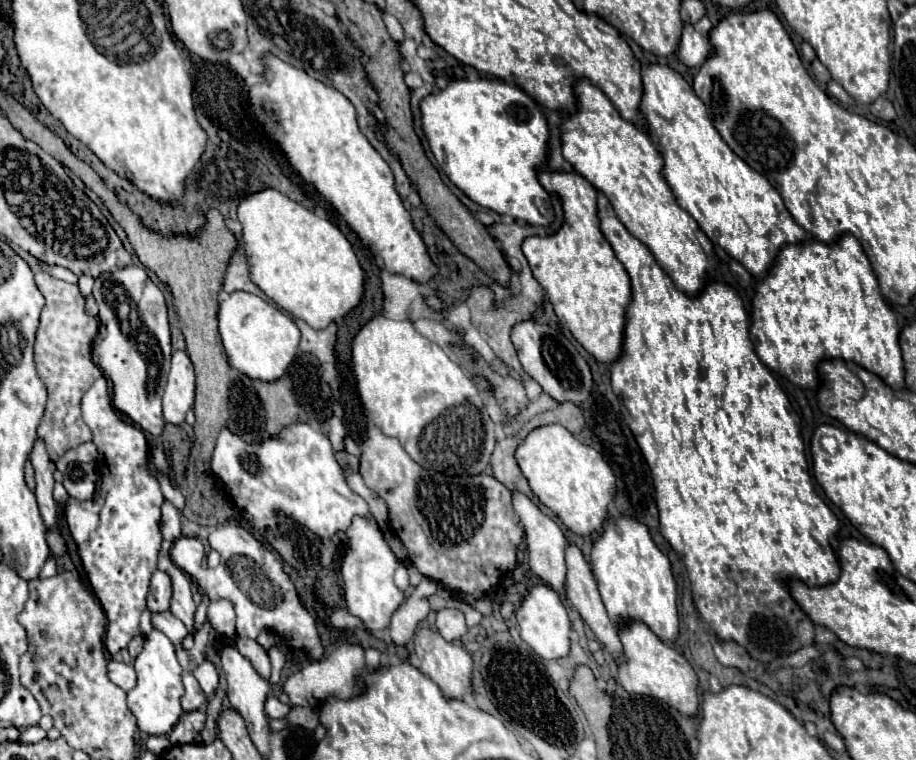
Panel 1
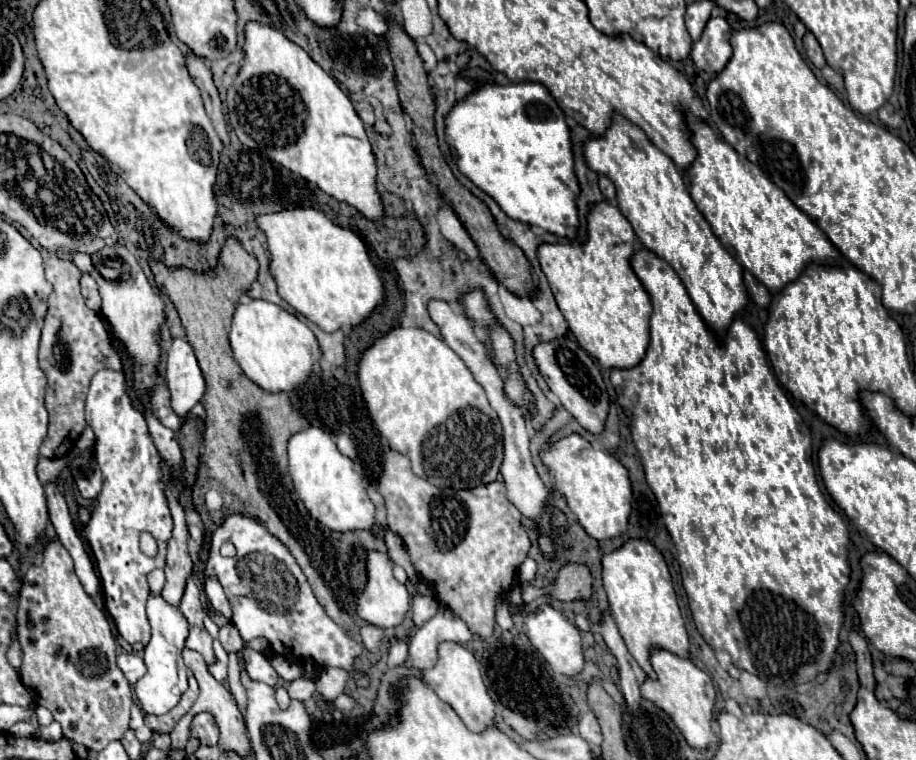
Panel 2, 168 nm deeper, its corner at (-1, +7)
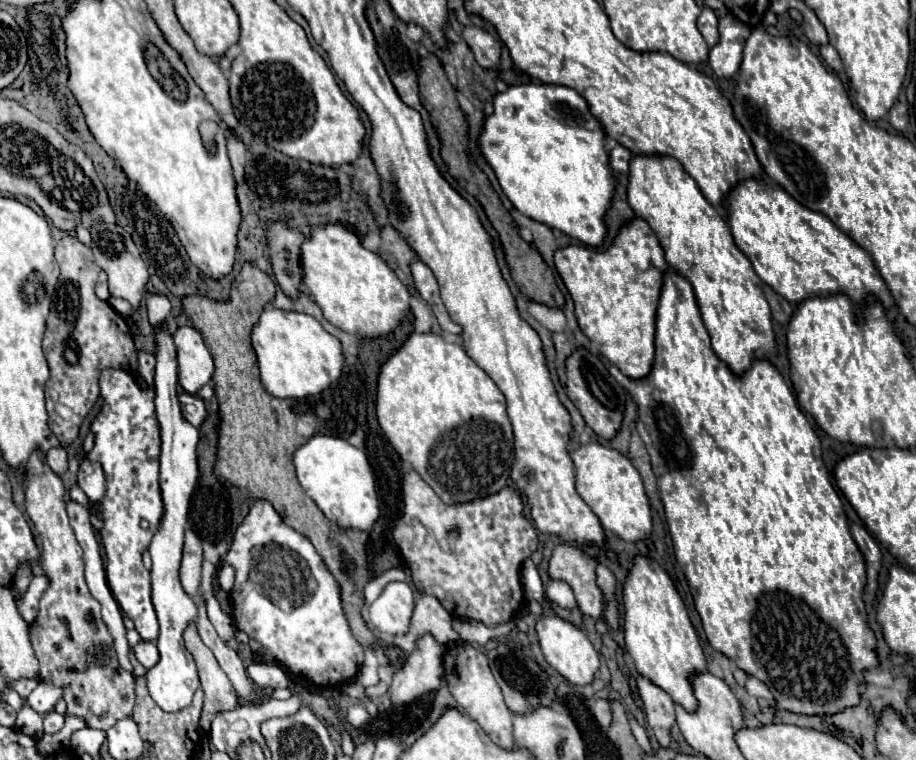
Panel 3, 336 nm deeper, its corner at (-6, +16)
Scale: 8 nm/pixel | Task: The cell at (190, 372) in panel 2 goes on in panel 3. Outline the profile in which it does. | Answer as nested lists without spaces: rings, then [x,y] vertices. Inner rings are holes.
[[[179,326],[173,338],[177,344],[179,384],[185,392],[197,394],[197,390],[205,386],[213,376],[213,358],[195,328]]]

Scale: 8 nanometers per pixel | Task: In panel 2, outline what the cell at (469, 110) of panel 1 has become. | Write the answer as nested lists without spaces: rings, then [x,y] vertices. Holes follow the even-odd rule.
[[[486,83],[476,87],[468,97],[454,103],[446,116],[445,140],[456,158],[460,173],[464,173],[476,187],[488,193],[502,211],[522,223],[538,225],[560,237],[574,237],[578,229],[576,195],[580,191],[574,177],[574,161],[570,149],[570,129],[564,113],[552,101],[548,89],[540,83]]]

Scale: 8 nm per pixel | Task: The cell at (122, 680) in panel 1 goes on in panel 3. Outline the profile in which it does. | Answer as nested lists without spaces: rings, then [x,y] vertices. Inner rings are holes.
[[[139,640],[139,644],[133,648],[137,660],[145,666],[145,668],[153,668],[159,662],[159,650],[155,646],[155,642],[145,642]]]

